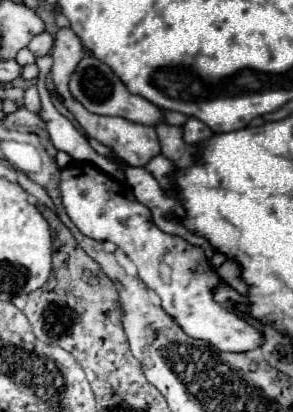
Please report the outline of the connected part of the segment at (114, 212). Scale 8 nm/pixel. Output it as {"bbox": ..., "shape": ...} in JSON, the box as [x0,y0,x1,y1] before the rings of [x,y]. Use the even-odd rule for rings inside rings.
{"bbox":[60,160,264,352],"shape":[[[72,160],[62,168],[60,190],[62,204],[78,230],[88,238],[100,242],[108,240],[124,250],[124,254],[136,264],[140,280],[160,296],[164,312],[172,316],[188,336],[204,340],[222,352],[250,352],[262,346],[264,334],[258,328],[214,300],[214,288],[222,280],[216,268],[226,260],[222,252],[214,250],[212,260],[208,260],[200,246],[192,246],[180,236],[162,232],[152,222],[150,208],[136,200],[132,188],[126,182],[104,174],[92,162]]]}

